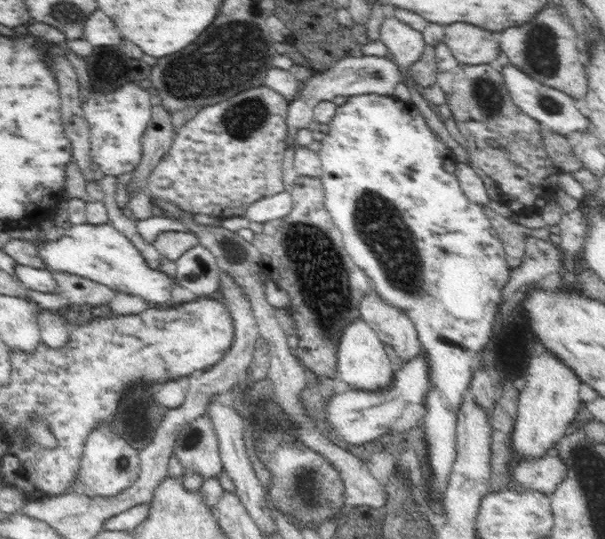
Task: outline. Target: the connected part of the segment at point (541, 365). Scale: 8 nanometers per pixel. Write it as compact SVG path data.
M547 349L530 359L524 376L526 387L519 391L511 447L517 459L528 461L544 457L546 451L555 447L564 436L566 428L574 421L580 407L578 393L582 381L561 359Z

